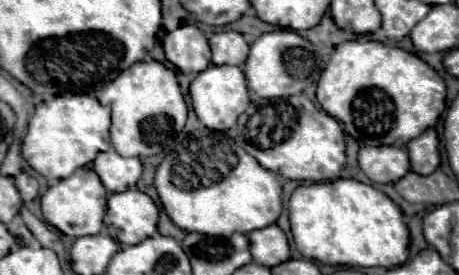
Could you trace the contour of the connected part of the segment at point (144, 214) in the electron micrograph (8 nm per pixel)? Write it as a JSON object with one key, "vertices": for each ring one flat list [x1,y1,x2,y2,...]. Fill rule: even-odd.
{"vertices":[[130,188,120,194,110,194,108,196,108,214,106,214,106,228,112,230,112,236,120,244,140,244,140,240,146,240,148,236,156,234,156,224,158,224,158,208,152,202,152,198,138,188]]}

